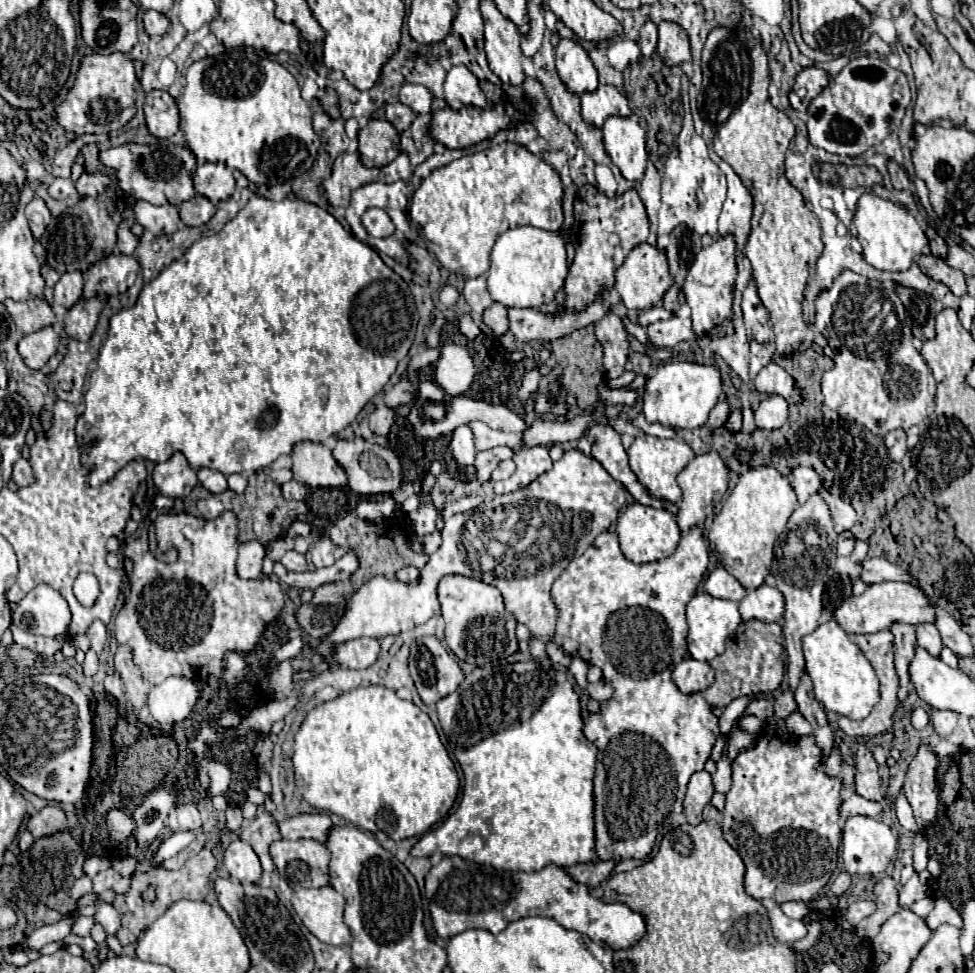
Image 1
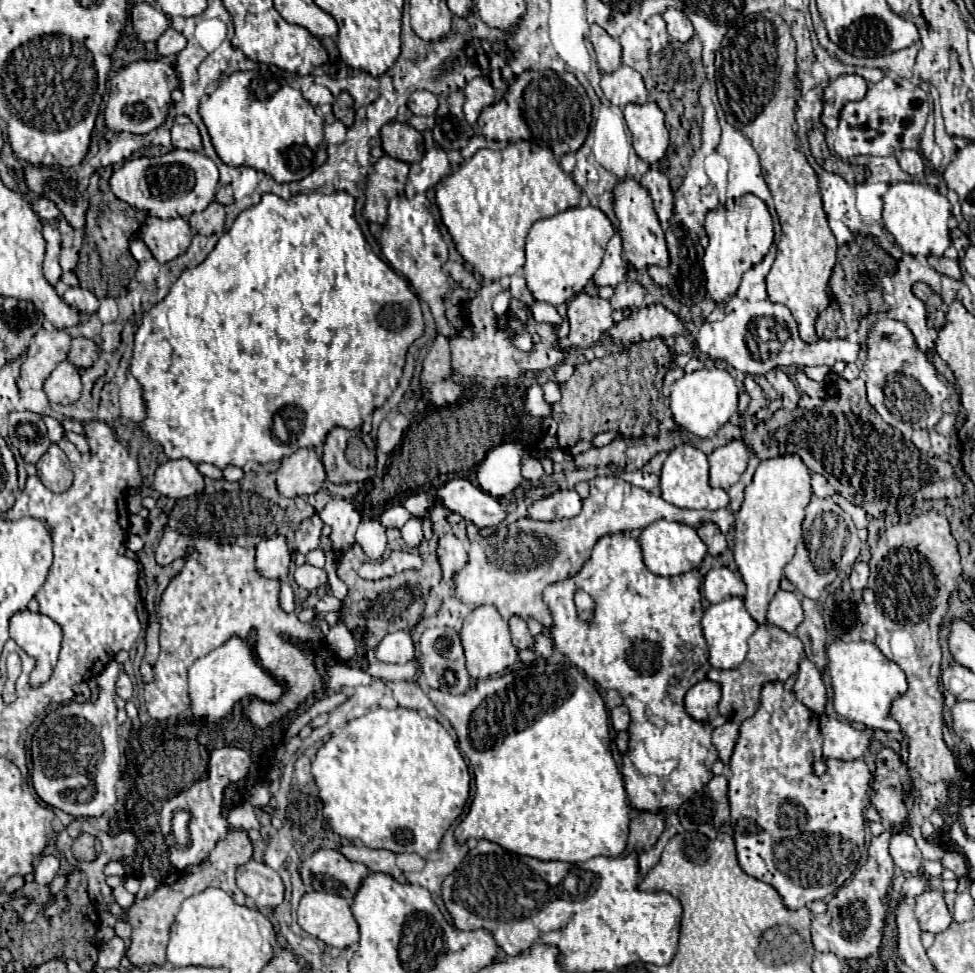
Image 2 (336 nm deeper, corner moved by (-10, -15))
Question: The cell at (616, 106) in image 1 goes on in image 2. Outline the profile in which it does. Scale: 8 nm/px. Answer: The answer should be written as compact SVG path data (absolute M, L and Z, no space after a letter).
M621 66L615 72L607 72L601 78L601 88L611 104L623 108L625 104L643 104L647 96L647 88L643 76L631 66Z

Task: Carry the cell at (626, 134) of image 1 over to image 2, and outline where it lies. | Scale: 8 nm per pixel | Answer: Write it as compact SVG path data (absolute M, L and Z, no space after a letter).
M655 102L627 104L623 114L633 134L635 152L649 164L659 162L669 146L669 132L665 128L661 108Z

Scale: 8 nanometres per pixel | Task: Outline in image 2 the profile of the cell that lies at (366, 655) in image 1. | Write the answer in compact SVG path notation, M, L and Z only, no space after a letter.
M397 630L387 634L375 650L377 660L387 664L407 664L415 658L415 644L409 630Z

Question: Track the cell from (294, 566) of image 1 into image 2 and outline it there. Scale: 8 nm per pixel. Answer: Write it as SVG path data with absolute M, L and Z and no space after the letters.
M311 564L299 566L299 568L295 570L293 578L295 578L295 582L297 582L301 588L307 588L307 590L315 590L315 588L327 584L327 574L325 574L325 570L315 568L315 566L311 566Z

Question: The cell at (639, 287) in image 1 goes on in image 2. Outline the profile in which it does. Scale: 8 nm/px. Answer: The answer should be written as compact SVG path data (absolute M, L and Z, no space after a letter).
M625 178L619 180L613 188L613 196L615 196L615 214L619 218L619 232L623 238L623 256L625 260L639 268L645 266L667 266L669 264L669 254L667 254L667 246L665 246L665 234L659 226L659 218L653 210L653 200L647 188L641 186L641 182L637 182L635 178Z

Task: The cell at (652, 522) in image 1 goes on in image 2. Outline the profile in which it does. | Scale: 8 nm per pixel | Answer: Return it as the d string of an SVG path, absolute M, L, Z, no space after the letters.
M657 520L655 524L647 526L641 536L639 536L641 548L643 548L643 560L645 566L659 576L677 576L683 572L689 572L693 568L699 568L703 564L703 558L707 554L707 546L699 538L697 530L679 524L679 522L667 522L667 520Z

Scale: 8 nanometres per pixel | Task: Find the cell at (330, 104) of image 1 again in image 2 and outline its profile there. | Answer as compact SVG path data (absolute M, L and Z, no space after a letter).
M341 92L337 96L337 102L333 104L333 114L343 120L347 126L354 123L355 110L353 108L353 98L347 92Z

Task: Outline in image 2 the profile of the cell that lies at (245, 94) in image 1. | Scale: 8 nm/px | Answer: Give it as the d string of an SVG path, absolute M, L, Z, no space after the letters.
M261 70L235 72L221 80L219 86L201 102L199 114L209 130L219 158L229 166L251 166L273 176L277 182L297 182L309 176L327 160L323 142L323 118L297 88L291 88L287 82L279 82L269 76L265 78Z

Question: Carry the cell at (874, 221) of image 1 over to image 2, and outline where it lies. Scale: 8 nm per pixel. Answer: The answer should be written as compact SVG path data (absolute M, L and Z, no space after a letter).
M897 182L891 184L883 196L883 224L895 236L897 244L907 254L923 254L923 256L943 256L943 252L951 246L949 236L949 218L951 204L947 196L939 194L937 188L919 182Z

